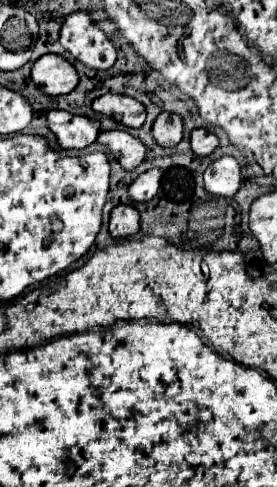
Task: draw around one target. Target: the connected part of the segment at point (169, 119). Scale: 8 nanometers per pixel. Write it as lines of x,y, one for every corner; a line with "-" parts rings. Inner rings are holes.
162,112
162,114
156,118
154,126
152,126
152,134
154,134
156,142
162,144
162,146
166,146
166,148
176,146
176,144
182,140
182,136
184,136
180,114

